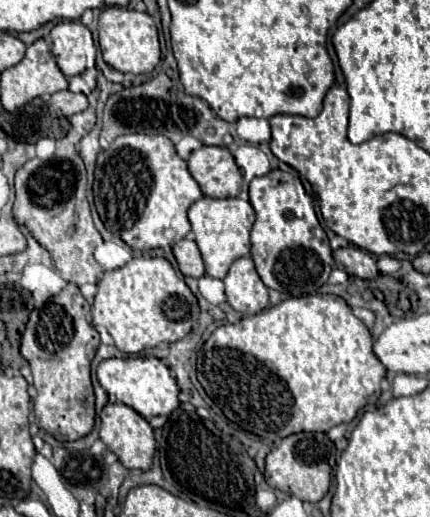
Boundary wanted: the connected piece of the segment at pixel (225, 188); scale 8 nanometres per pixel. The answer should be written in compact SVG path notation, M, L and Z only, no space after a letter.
M201 147L191 153L189 173L209 197L237 197L243 175L227 147Z

